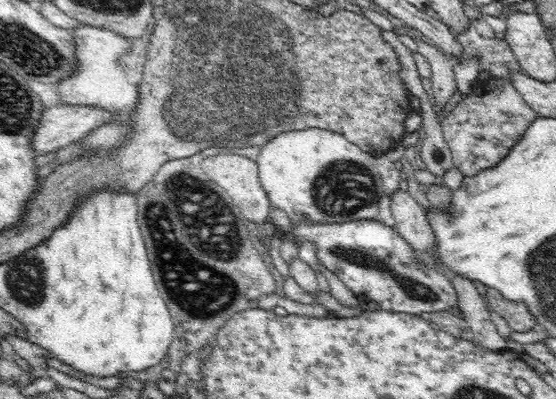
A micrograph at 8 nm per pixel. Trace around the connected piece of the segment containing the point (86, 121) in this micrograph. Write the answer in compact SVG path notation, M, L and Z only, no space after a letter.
M89 105L44 108L41 124L33 134L35 152L37 154L59 152L59 148L67 148L68 145L84 140L89 133L112 117L109 111Z

